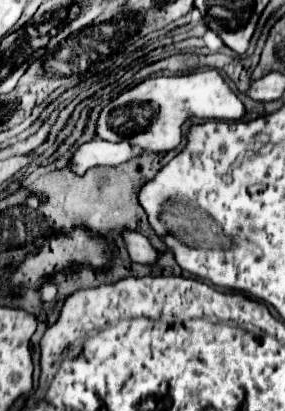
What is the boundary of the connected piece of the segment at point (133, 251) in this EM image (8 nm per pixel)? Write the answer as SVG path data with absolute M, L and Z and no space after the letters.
M122 230L122 238L126 244L126 250L130 254L130 258L134 262L140 264L152 264L158 258L158 252L152 248L150 240L138 232L130 232L130 230Z

